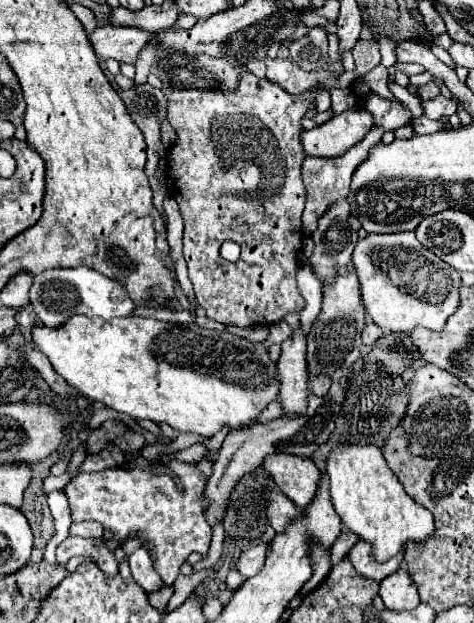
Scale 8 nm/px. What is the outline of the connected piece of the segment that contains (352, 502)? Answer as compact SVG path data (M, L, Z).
M338 444L326 458L330 478L330 496L342 524L372 544L372 556L378 562L390 560L406 546L406 540L424 540L434 530L432 514L418 506L402 488L400 480L388 468L380 448L374 444Z

